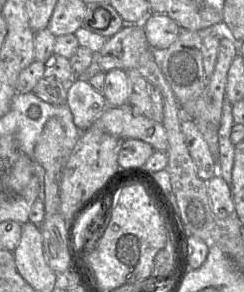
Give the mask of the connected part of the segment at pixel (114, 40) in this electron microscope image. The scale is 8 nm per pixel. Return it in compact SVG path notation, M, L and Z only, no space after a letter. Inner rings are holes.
M125 24L114 36L107 39L94 60L101 71L112 69L131 70L139 66L142 53L151 49L141 24Z

